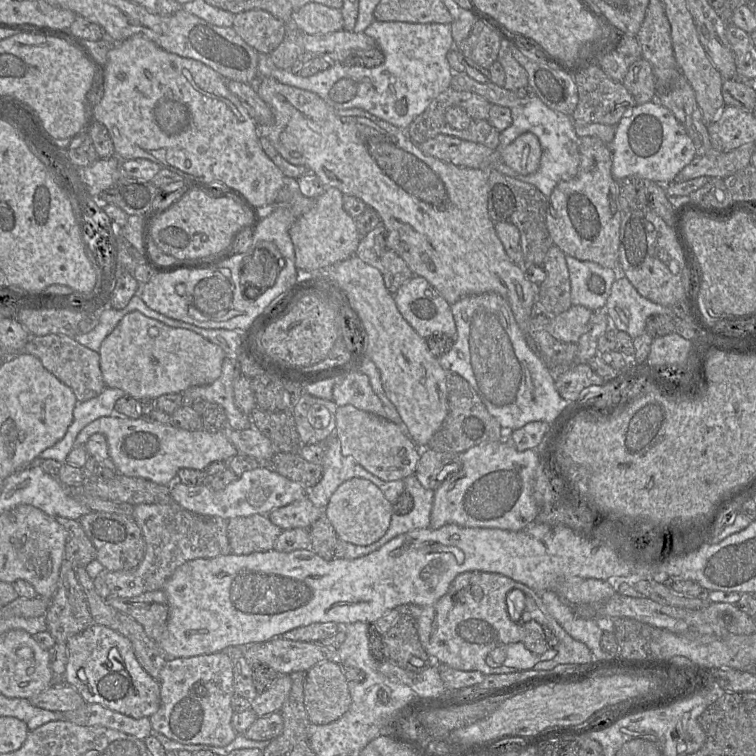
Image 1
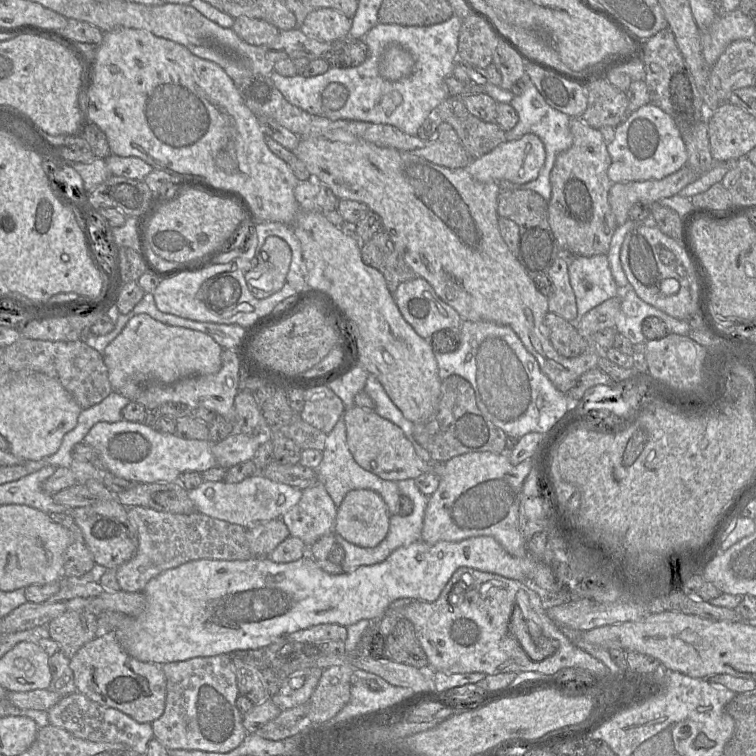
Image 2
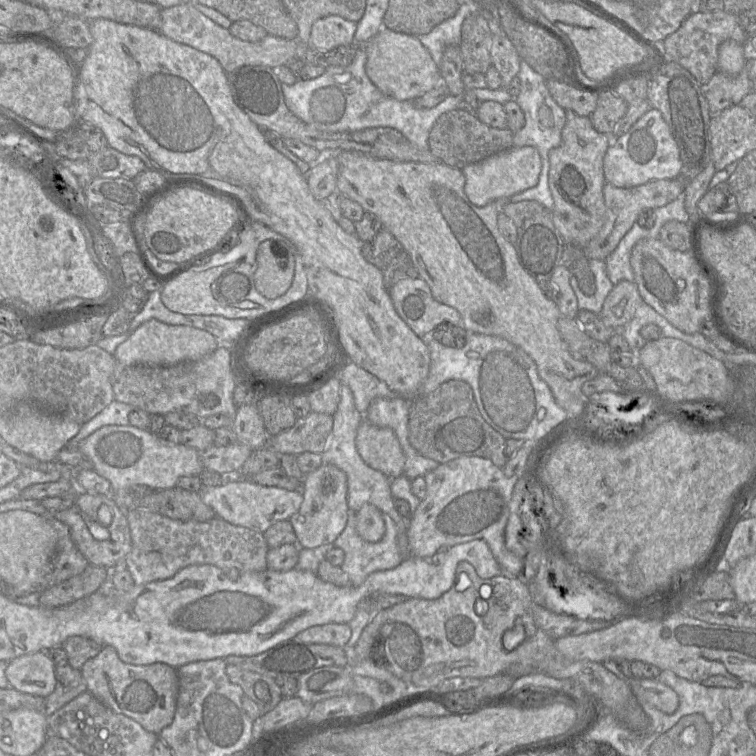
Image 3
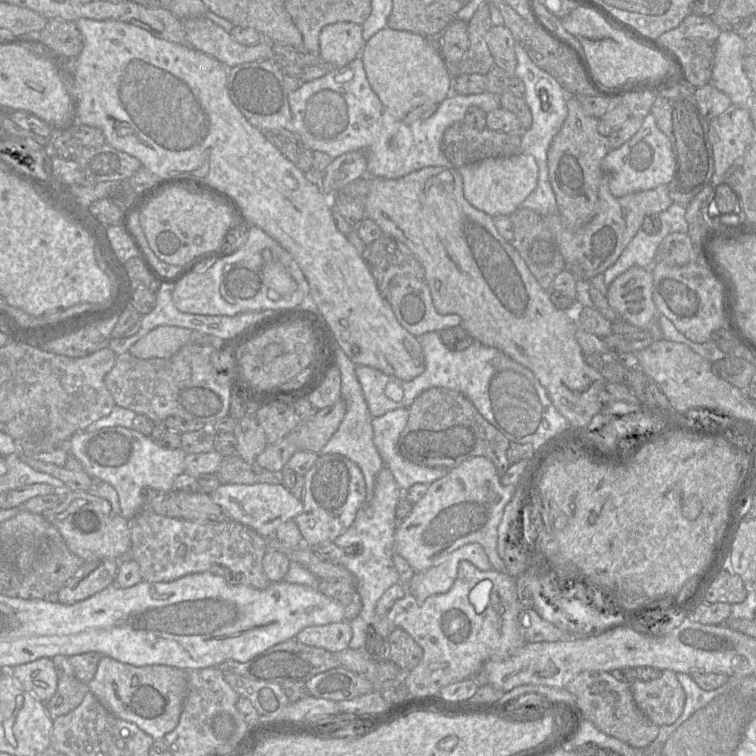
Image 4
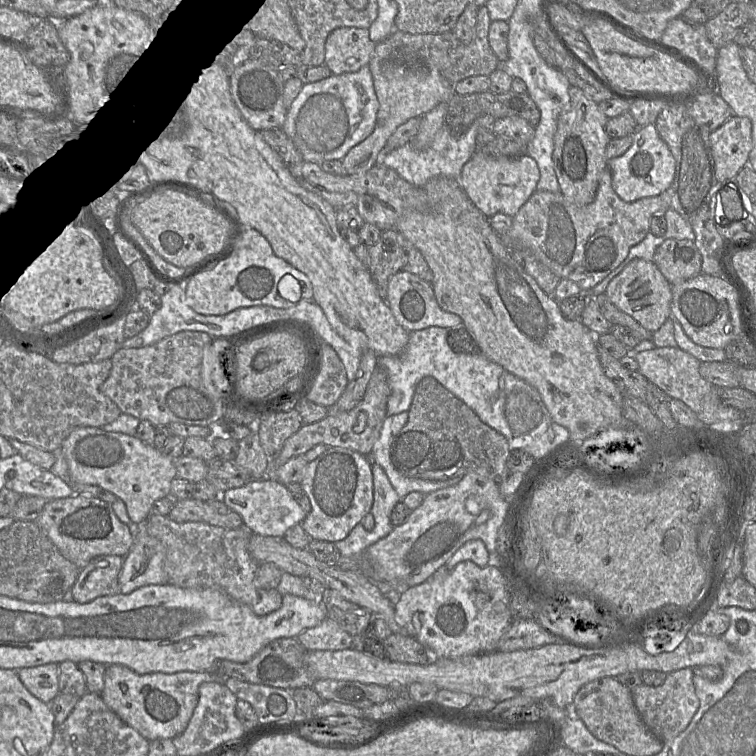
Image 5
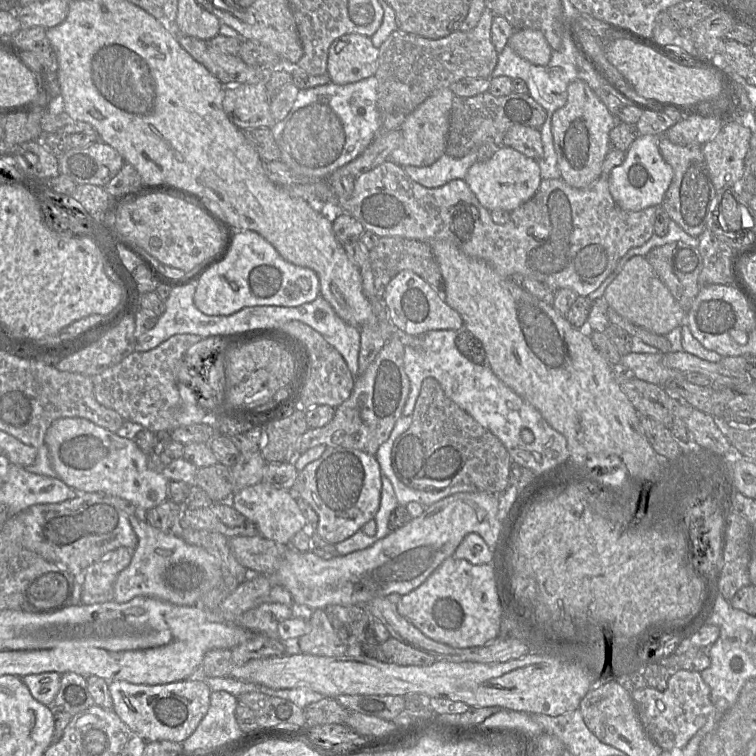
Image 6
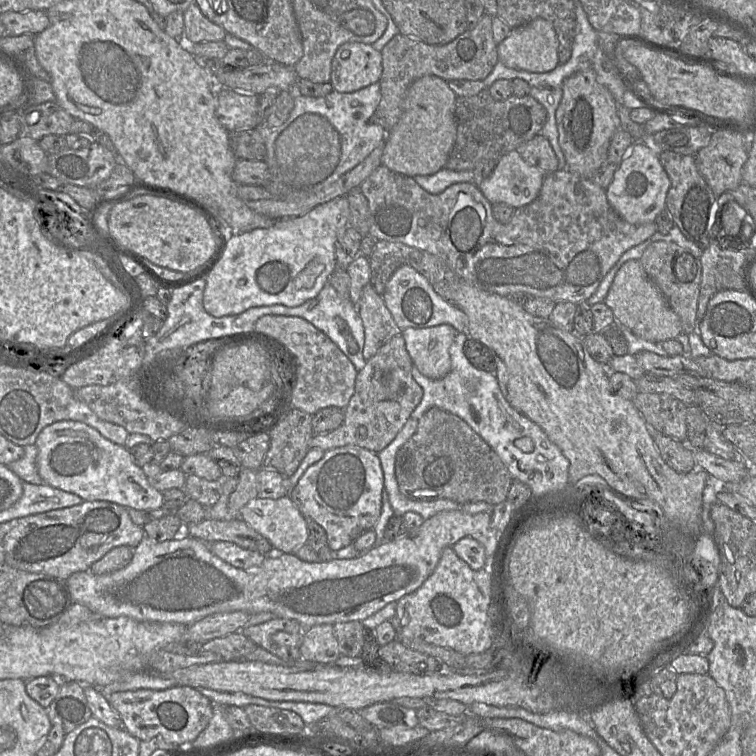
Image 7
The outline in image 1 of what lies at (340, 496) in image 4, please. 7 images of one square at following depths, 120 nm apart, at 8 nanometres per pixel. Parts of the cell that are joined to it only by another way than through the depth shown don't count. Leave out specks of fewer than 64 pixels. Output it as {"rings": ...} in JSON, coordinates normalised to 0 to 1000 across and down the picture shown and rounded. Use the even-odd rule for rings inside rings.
{"rings":[[[402,657],[378,669],[360,675],[356,688],[373,701],[388,698],[409,700],[429,680],[429,673],[417,669],[409,659]]]}

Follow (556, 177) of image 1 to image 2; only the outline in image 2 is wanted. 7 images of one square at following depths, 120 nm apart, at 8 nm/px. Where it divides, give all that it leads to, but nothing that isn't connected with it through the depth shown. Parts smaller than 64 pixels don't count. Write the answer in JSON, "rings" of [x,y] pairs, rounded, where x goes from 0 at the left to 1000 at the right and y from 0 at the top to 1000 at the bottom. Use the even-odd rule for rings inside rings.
{"rings":[[[693,98],[689,104],[692,106],[692,108],[694,108],[694,119],[687,127],[680,127],[675,119],[667,119],[661,116],[661,114],[653,114],[648,110],[644,110],[639,114],[638,123],[644,124],[657,136],[673,136],[684,148],[687,156],[685,161],[676,172],[669,173],[669,187],[684,185],[698,176],[710,179],[720,190],[722,202],[721,214],[712,230],[712,234],[708,238],[693,243],[660,242],[660,245],[661,250],[664,251],[705,251],[714,257],[724,267],[726,267],[729,262],[728,229],[733,220],[735,206],[741,201],[753,197],[758,190],[758,180],[753,169],[755,155],[726,140],[698,99]]]}

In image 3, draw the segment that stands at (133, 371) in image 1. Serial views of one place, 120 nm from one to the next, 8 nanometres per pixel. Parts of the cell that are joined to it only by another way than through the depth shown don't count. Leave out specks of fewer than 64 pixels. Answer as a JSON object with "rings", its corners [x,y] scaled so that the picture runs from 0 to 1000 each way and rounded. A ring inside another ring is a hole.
{"rings":[[[198,422],[156,456],[149,471],[163,483],[230,484],[242,478],[265,476],[279,468],[290,456],[290,451],[271,437],[246,430],[224,430],[208,422]]]}

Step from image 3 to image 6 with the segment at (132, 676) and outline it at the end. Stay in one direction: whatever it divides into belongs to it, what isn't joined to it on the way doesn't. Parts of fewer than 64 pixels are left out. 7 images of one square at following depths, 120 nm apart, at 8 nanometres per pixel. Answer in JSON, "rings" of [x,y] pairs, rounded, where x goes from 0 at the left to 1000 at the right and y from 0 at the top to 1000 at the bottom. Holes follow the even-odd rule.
{"rings":[[[265,897],[222,905],[176,905],[163,899],[144,902],[149,940],[192,981],[221,979],[241,983],[259,966],[278,934],[279,913]]]}

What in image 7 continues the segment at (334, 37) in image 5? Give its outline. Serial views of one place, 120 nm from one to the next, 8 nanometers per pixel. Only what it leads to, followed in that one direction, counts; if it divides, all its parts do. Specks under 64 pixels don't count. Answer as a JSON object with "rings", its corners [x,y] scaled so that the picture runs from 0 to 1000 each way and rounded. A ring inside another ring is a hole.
{"rings":[[[460,56],[444,67],[438,86],[439,119],[464,123],[500,110],[505,97],[505,71],[491,58]]]}

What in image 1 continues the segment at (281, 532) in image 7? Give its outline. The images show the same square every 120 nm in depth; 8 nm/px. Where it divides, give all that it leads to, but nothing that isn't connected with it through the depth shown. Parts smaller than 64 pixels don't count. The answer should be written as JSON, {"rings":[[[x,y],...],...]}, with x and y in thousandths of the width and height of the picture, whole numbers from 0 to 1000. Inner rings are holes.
{"rings":[[[354,618],[324,623],[312,636],[296,647],[284,649],[275,642],[245,642],[235,634],[225,643],[228,663],[254,679],[270,683],[290,683],[296,687],[325,684],[336,680],[354,683],[369,671],[406,657],[406,646]]]}

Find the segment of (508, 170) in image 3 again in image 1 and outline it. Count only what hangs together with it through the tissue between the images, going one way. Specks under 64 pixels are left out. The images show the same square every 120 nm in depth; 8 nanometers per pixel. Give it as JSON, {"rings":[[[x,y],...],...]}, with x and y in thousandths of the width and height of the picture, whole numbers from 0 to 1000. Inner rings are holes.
{"rings":[[[702,175],[685,180],[661,202],[661,212],[690,231],[708,229],[716,212],[717,198],[713,184]]]}

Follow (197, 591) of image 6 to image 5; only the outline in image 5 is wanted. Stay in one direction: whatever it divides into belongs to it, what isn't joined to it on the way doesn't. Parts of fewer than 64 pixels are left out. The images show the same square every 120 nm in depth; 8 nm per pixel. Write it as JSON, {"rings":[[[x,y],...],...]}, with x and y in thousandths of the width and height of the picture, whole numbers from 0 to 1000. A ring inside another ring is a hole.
{"rings":[[[155,659],[148,667],[155,684],[165,692],[176,709],[176,721],[164,737],[157,761],[157,782],[171,786],[194,774],[222,772],[218,757],[218,722],[193,701],[193,693],[176,692],[169,681],[167,667]]]}

